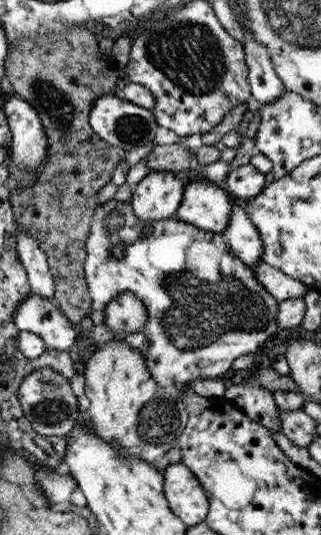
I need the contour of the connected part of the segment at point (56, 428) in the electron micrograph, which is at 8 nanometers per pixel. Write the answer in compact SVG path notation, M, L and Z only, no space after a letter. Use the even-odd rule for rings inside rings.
M40 364L40 367L27 373L18 386L18 401L31 428L43 436L65 436L77 423L77 398L65 379L52 365Z

